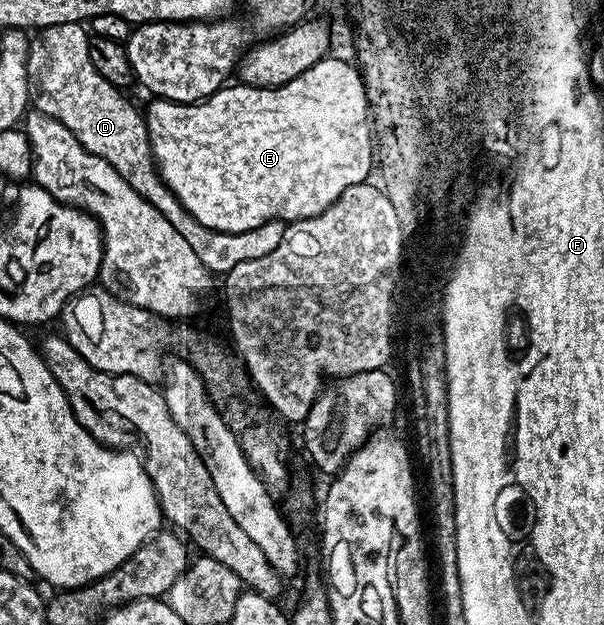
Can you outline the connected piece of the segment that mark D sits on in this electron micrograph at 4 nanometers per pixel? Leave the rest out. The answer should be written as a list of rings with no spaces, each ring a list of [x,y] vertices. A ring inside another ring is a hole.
[[[75,21],[46,27],[29,40],[28,87],[34,94],[35,112],[62,123],[87,153],[106,159],[106,163],[110,163],[110,167],[114,167],[114,171],[118,171],[118,175],[122,175],[122,179],[126,179],[146,203],[170,219],[174,231],[194,247],[194,255],[202,259],[213,275],[226,275],[238,267],[238,263],[246,263],[246,259],[262,259],[262,255],[270,255],[270,251],[282,243],[285,222],[267,221],[262,227],[254,227],[245,233],[219,233],[210,227],[202,227],[202,223],[186,211],[156,170],[144,113],[136,110],[120,94],[123,92],[117,86],[106,83],[106,79],[98,75],[94,63],[90,63],[89,36],[89,30]]]

